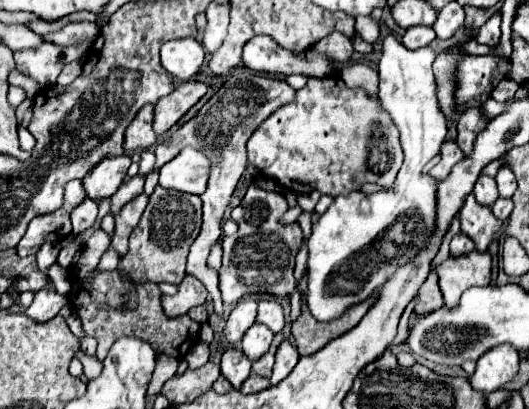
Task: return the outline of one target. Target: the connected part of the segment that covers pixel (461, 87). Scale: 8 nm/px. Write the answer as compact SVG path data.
M466 56L462 60L462 70L458 72L458 104L466 104L472 98L486 96L494 90L492 78L498 72L506 78L510 72L510 58L498 56Z

